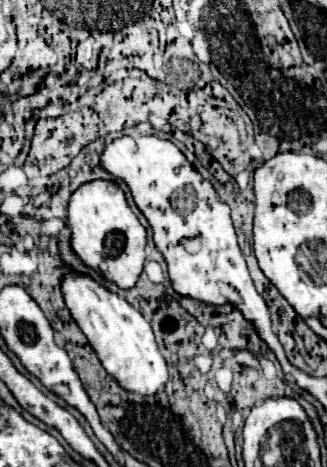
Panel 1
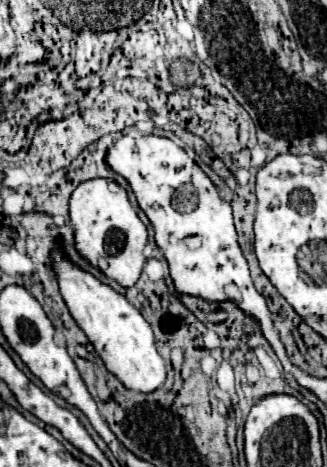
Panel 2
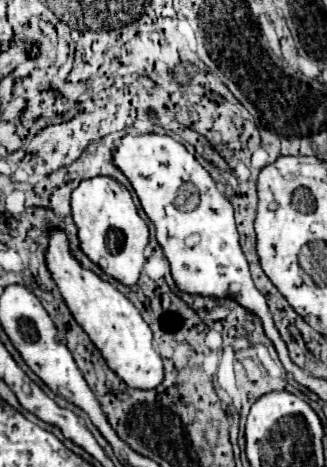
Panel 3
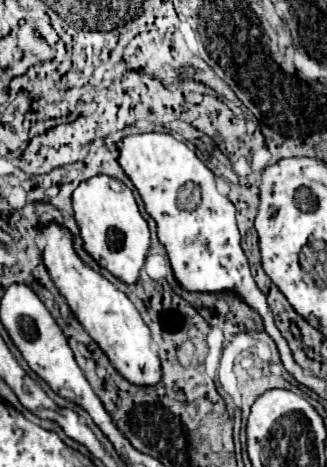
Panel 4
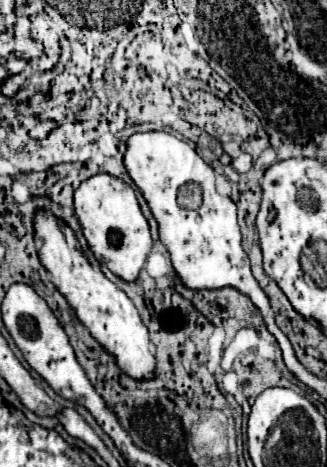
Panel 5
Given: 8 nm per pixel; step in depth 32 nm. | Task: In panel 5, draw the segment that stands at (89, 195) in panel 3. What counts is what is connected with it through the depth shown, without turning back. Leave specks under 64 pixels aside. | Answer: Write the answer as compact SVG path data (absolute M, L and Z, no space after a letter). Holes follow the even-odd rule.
M96 174L84 180L74 192L74 210L96 260L118 278L134 282L152 248L150 226L140 212L134 190L120 178L110 174Z

